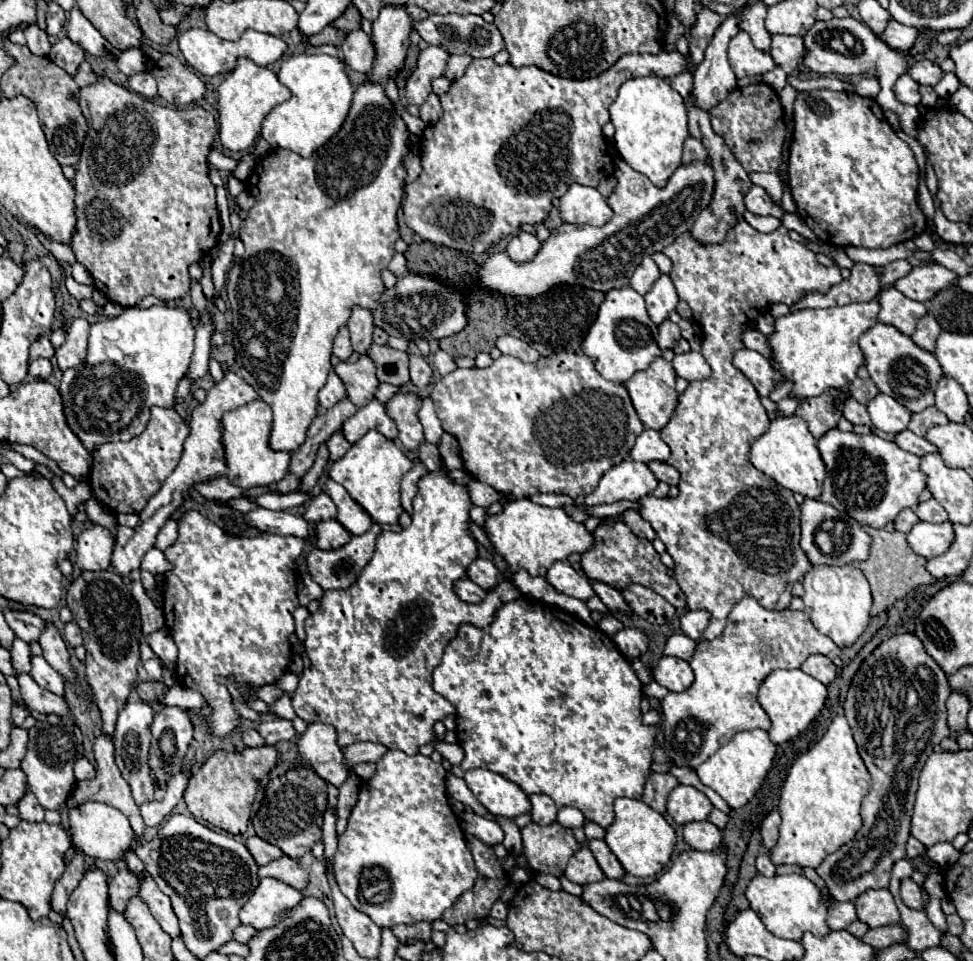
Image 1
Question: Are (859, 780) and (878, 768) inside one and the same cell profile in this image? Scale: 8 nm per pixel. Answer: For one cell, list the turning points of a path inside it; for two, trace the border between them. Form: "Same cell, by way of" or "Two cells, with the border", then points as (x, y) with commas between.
Two cells, with the border (831, 855), (838, 851), (842, 845), (851, 841), (862, 828), (861, 804), (871, 789), (870, 774), (858, 753), (851, 727), (846, 716), (843, 714)

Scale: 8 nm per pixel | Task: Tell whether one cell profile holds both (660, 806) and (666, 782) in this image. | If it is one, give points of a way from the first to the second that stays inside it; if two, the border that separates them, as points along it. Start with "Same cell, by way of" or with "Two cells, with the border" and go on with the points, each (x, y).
Same cell, by way of (661, 792)

